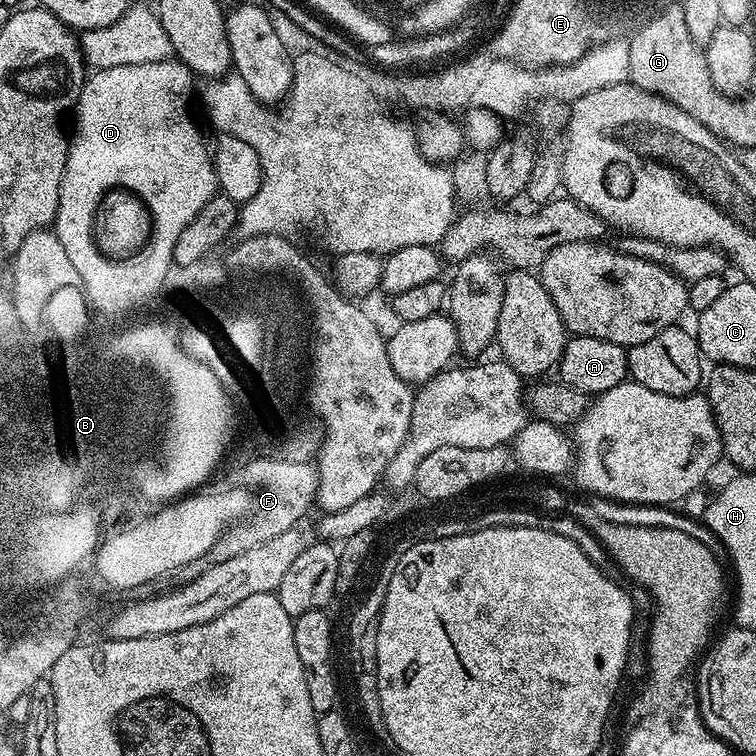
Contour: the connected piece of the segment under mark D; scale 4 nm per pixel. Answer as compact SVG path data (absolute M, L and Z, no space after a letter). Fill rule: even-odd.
M175 58L166 60L155 60L149 64L139 64L138 66L110 66L109 68L95 69L85 79L84 89L80 92L80 99L74 105L74 113L76 112L76 133L70 136L68 140L68 157L66 158L64 173L60 176L60 197L58 198L58 210L56 211L56 219L54 221L54 231L58 238L58 242L62 244L66 255L70 258L71 265L78 270L81 279L81 288L84 295L87 296L87 301L93 309L96 308L100 312L128 312L132 307L143 305L150 287L155 287L156 280L160 280L162 275L161 268L164 265L165 251L169 248L170 242L173 242L181 237L182 230L186 230L186 226L190 226L190 222L194 222L194 218L202 210L202 206L206 206L206 202L210 202L210 198L217 195L218 185L216 183L216 170L214 167L213 157L210 155L210 148L204 145L204 136L200 133L198 125L192 121L192 112L188 109L188 103L192 100L192 80L194 81L193 73L188 71L185 64L181 64ZM113 190L123 190L138 196L143 201L145 207L151 213L151 235L149 244L146 248L148 252L148 272L144 272L144 268L140 264L132 264L127 259L109 259L104 256L96 247L94 239L94 217L100 201L108 192Z

